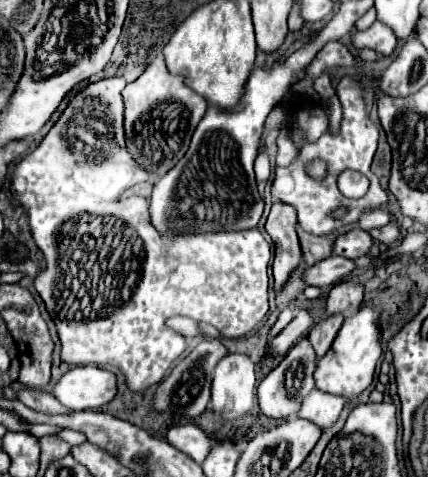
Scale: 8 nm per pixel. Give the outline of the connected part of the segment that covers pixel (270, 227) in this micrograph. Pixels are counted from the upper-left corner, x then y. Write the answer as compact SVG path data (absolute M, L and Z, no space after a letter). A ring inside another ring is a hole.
M274 202L266 220L266 232L274 242L274 290L280 294L290 274L302 262L302 250L296 234L296 210L284 202Z

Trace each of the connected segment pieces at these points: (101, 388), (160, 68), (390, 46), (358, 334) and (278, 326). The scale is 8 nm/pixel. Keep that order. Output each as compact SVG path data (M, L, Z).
M78 366L56 382L52 394L68 410L94 410L116 396L116 378L98 366Z
M158 54L144 74L126 84L124 96L124 130L126 146L138 164L164 176L188 150L192 132L202 120L208 102L204 96L192 92L184 84L184 76L172 76L164 64L164 56Z
M378 20L368 30L352 34L352 38L354 38L354 46L358 46L358 48L366 46L366 48L372 48L372 50L384 54L384 56L392 54L398 44L392 28L388 28L386 24L380 24Z
M362 306L354 316L344 318L344 324L342 324L334 344L330 346L326 356L318 360L318 366L314 372L314 380L316 380L318 390L352 398L372 384L376 362L382 356L380 316L382 316L382 308Z
M286 308L286 310L282 310L280 312L280 316L278 316L278 320L276 320L276 324L272 326L272 330L270 330L270 338L274 338L274 336L278 336L288 324L290 324L290 320L294 318L294 310L290 310L290 308Z

